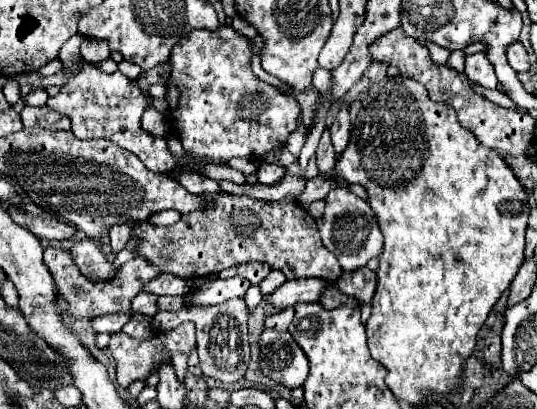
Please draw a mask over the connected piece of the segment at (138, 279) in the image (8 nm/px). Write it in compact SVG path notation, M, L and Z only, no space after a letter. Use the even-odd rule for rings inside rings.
M55 247L45 249L45 265L53 273L59 297L69 303L67 311L75 319L95 319L105 313L119 313L131 309L131 299L141 291L141 285L161 275L161 271L155 265L151 265L143 257L137 257L121 267L121 273L117 273L117 281L109 281L109 285L93 285L93 281L85 281L85 277L77 273L77 267L73 267L73 259L69 257L69 253Z

